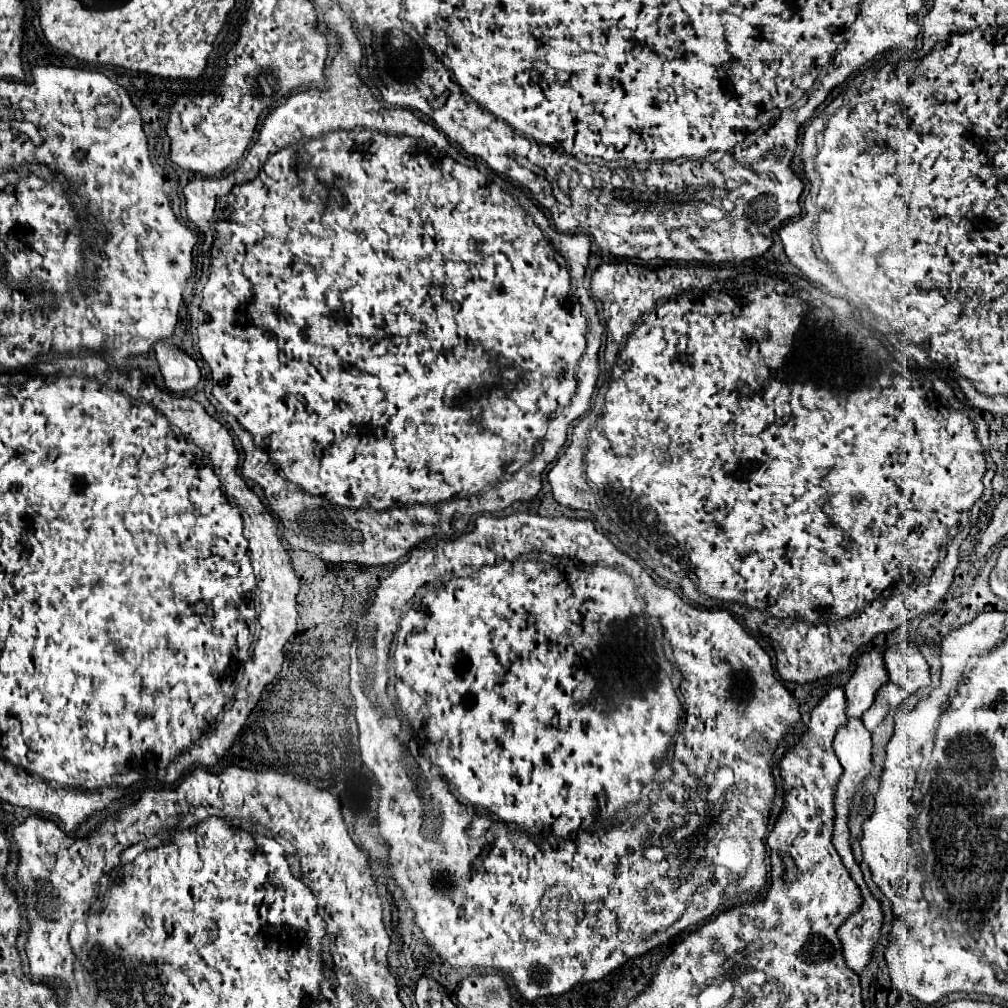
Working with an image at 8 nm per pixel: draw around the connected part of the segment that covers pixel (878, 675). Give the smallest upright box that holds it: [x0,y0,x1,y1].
[845,649,889,719]

